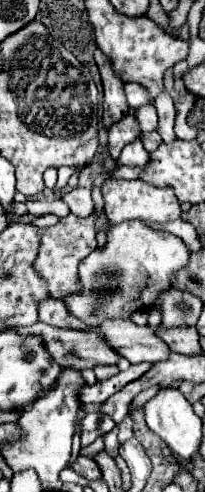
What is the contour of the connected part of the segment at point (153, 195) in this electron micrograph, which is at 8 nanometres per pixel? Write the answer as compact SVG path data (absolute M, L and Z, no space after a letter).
M106 180L102 184L104 196L104 214L110 224L120 224L126 220L142 220L142 222L172 222L180 218L180 202L174 196L172 188L156 188L152 184L144 184L144 180Z

